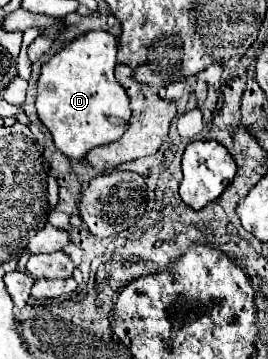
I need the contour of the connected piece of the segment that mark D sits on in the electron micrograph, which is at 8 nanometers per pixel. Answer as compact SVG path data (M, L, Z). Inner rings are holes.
M88 32L42 66L36 94L38 118L50 130L56 148L72 160L84 160L92 148L120 140L130 124L130 98L114 78L116 52L116 36Z

